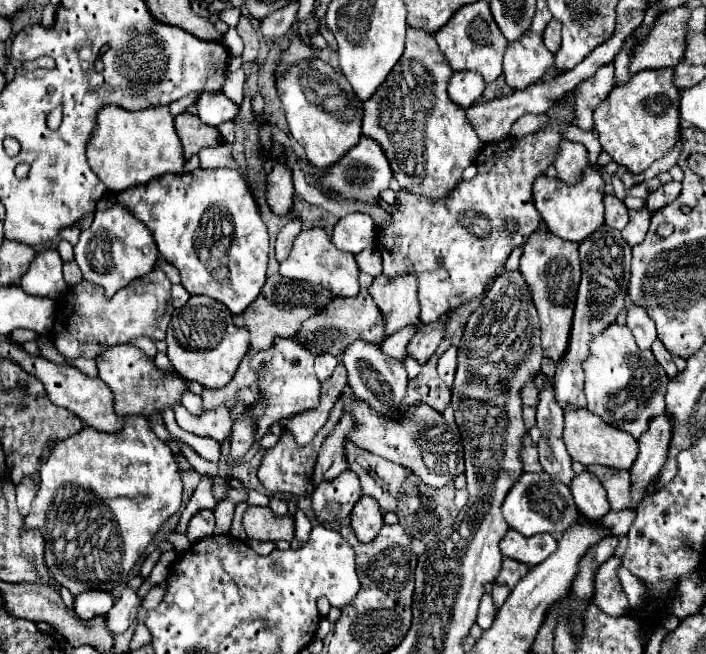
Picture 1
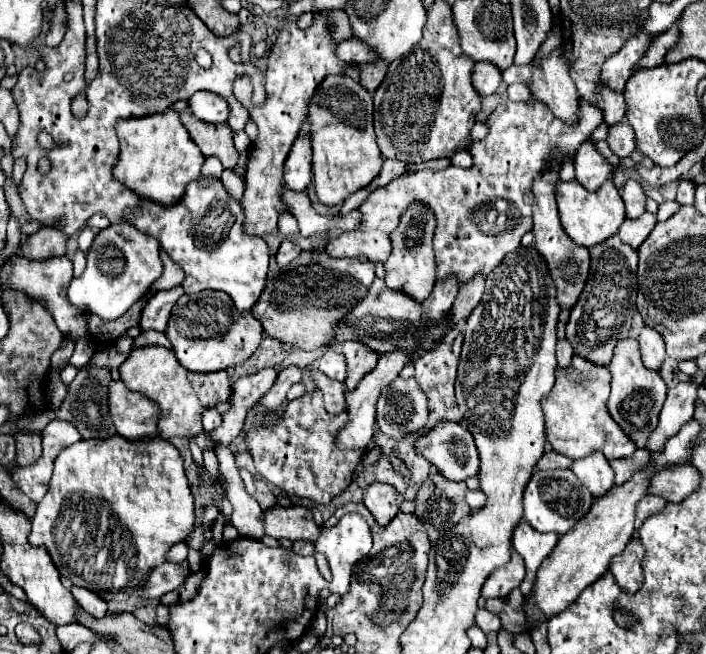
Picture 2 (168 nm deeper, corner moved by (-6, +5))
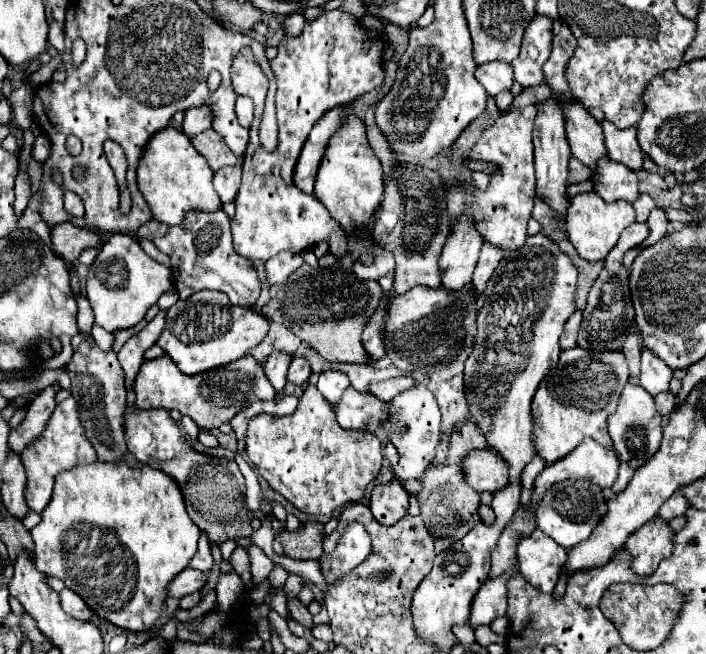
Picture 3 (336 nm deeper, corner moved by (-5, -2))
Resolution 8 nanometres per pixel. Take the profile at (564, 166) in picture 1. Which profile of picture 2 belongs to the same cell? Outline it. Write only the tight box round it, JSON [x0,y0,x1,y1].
[574,139,614,191]

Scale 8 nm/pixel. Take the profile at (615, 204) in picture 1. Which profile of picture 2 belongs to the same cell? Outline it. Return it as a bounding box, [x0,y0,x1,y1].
[620,179,646,219]

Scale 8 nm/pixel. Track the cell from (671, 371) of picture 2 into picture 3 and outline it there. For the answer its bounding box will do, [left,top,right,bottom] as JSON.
[655,392,675,418]

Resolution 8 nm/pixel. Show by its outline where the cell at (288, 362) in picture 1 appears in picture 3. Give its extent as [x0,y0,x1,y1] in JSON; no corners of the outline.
[335,388,391,432]

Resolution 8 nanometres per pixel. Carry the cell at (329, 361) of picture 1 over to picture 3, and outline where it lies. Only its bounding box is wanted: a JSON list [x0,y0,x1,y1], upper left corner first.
[317,370,349,406]

